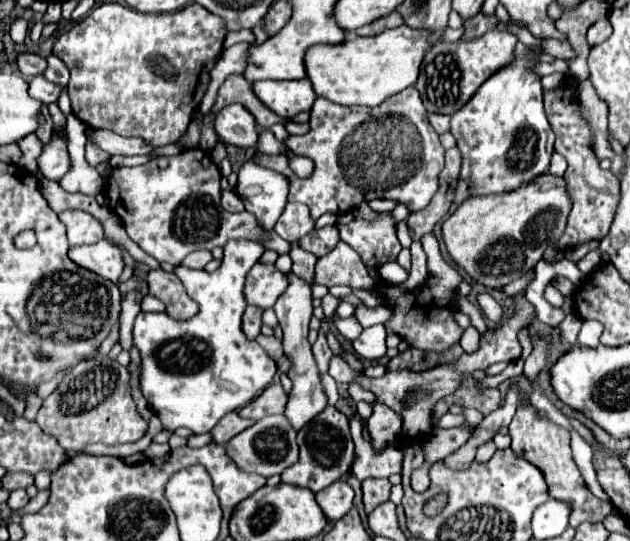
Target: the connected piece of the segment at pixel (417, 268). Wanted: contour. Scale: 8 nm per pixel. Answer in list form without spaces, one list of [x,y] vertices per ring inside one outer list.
[[[421,242],[411,244],[411,258],[413,258],[413,266],[411,266],[409,278],[403,284],[396,285],[403,290],[419,290],[427,280],[427,258],[421,248]]]

